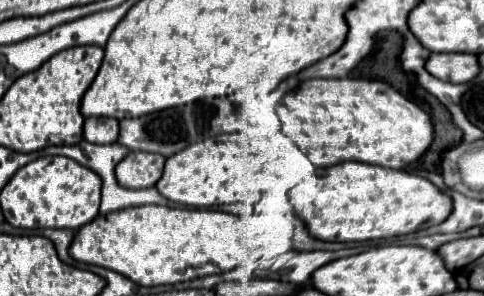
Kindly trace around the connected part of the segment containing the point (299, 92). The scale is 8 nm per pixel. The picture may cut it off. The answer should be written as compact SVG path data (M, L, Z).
M313 78L305 80L295 92L289 92L277 106L281 120L281 132L291 138L297 148L319 168L333 166L337 162L355 160L365 164L377 164L383 168L403 170L417 162L433 142L431 116L415 102L407 100L393 86L379 80L351 78Z

